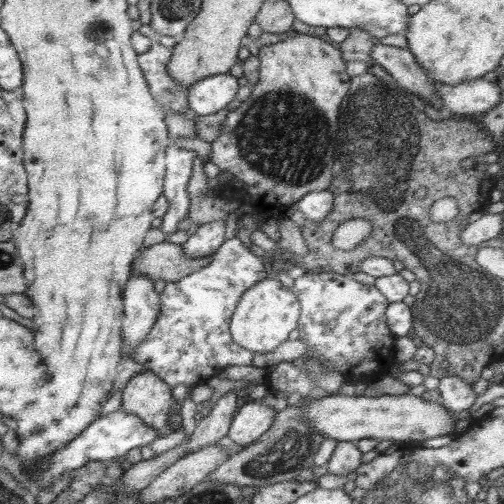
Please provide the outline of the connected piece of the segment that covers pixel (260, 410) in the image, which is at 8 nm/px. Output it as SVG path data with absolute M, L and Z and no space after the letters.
M249 400L237 410L227 436L238 446L248 446L272 426L276 415L274 408L258 400Z

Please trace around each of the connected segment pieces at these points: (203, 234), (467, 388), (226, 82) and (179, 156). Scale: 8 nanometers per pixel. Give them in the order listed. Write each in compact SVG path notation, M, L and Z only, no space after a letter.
M213 221L192 230L189 240L181 246L186 259L212 257L225 238L225 222Z
M440 376L438 392L441 396L441 404L444 408L448 408L450 414L462 412L474 408L476 402L476 394L472 389L472 385L466 384L457 376Z
M230 72L204 77L187 88L190 113L214 114L237 97L238 89L238 78Z
M174 142L166 147L163 195L168 200L169 208L162 218L161 227L166 237L178 230L180 221L188 219L191 201L187 187L197 156L201 156L199 152L180 148Z

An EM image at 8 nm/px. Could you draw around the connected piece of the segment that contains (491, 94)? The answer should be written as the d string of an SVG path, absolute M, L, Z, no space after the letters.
M483 77L466 80L454 86L435 81L434 85L436 93L442 97L446 110L456 114L457 117L488 112L503 100L500 87Z

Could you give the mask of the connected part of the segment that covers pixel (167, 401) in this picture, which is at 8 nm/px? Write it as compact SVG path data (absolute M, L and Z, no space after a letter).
M150 370L131 377L123 388L121 397L120 408L135 414L146 426L154 428L161 441L177 430L176 427L170 427L168 416L170 412L180 412L180 401L172 395L170 385Z

